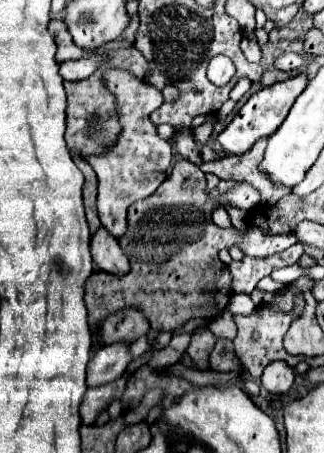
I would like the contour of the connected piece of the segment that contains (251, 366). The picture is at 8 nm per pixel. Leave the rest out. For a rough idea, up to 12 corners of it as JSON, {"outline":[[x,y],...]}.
{"outline":[[253,310],[233,316],[239,362],[255,380],[273,360],[289,366],[283,336],[287,312]]}

